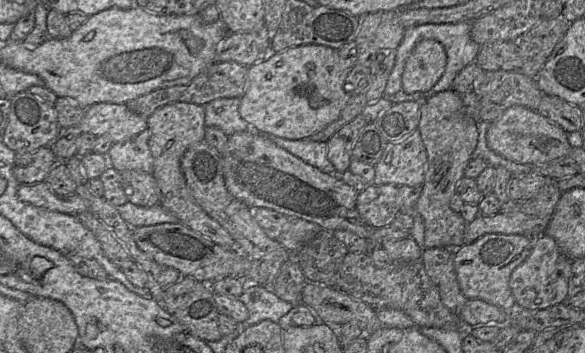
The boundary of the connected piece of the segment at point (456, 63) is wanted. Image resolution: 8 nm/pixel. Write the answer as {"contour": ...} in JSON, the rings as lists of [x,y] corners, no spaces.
{"contour":[[[469,21],[444,24],[428,23],[406,28],[403,39],[396,49],[395,64],[387,80],[384,96],[389,97],[402,90],[402,74],[406,60],[410,56],[416,44],[424,39],[434,39],[444,46],[447,55],[447,63],[445,71],[438,82],[429,91],[423,92],[422,95],[427,95],[427,98],[429,98],[437,92],[451,89],[453,80],[457,73],[468,64],[475,62],[475,58],[481,47],[481,45],[471,38],[471,28],[472,22]]]}

